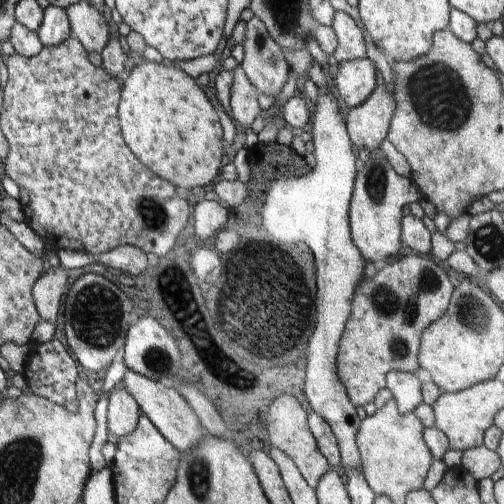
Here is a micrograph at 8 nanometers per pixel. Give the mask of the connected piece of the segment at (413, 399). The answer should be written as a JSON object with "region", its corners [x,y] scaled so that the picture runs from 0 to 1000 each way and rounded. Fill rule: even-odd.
{"region":[[[776,734],[764,746],[764,762],[768,762],[768,778],[776,778],[776,786],[780,786],[784,802],[788,802],[792,821],[819,817],[839,798],[839,790],[835,790],[835,758],[815,738]]]}

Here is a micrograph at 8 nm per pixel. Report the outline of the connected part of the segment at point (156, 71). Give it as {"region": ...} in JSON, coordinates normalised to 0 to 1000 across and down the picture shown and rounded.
{"region":[[[288,119],[284,127],[268,131],[244,163],[232,234],[248,290],[280,325],[288,325],[312,353],[335,361],[343,373],[403,373],[435,349],[442,310],[442,258],[435,234],[419,202],[407,194],[407,183],[399,183],[399,175],[343,127],[304,127]]]}

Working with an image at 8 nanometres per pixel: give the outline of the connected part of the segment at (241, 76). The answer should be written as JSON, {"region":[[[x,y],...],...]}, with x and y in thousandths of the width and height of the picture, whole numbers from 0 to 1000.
{"region":[[[470,127],[458,139],[462,167],[458,167],[458,194],[454,194],[454,234],[470,242],[482,258],[490,258],[502,238],[518,226],[518,210],[510,206],[510,179],[506,171],[490,159],[482,135]]]}

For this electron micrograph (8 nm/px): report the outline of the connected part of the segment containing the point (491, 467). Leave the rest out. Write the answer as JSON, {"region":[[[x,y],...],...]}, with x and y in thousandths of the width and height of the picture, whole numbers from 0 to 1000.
{"region":[[[946,885],[946,889],[931,889],[919,897],[915,905],[915,929],[938,944],[946,956],[970,948],[978,937],[986,937],[994,925],[994,913],[982,897],[966,893],[962,885]]]}

